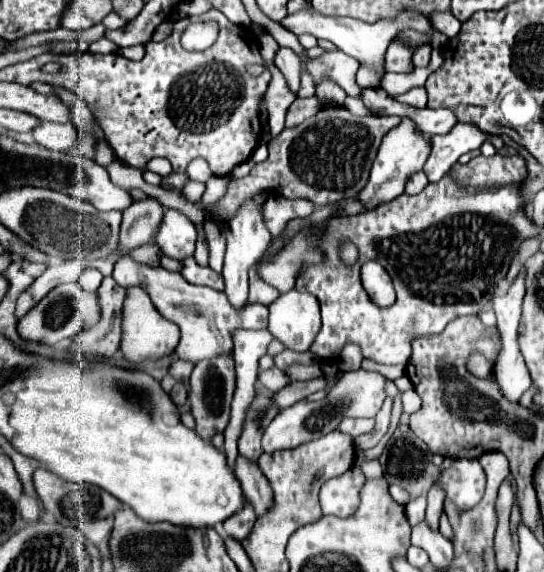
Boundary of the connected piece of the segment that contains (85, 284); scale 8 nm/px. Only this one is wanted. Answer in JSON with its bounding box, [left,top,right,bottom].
[79,267,103,291]

